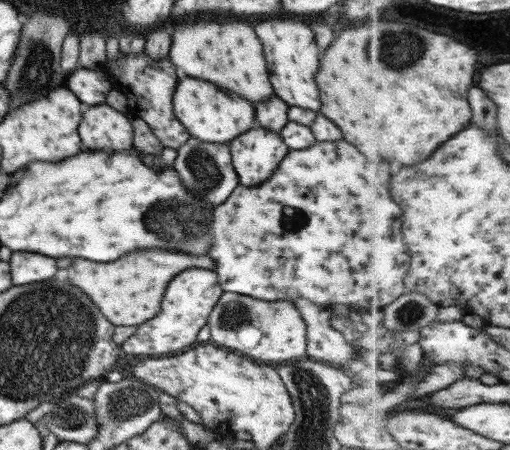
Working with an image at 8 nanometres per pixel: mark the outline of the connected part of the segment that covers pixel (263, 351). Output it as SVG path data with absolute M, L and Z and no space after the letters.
M222 292L207 317L209 342L230 351L240 351L252 361L274 367L290 360L306 358L305 324L292 301L264 301L239 293Z

